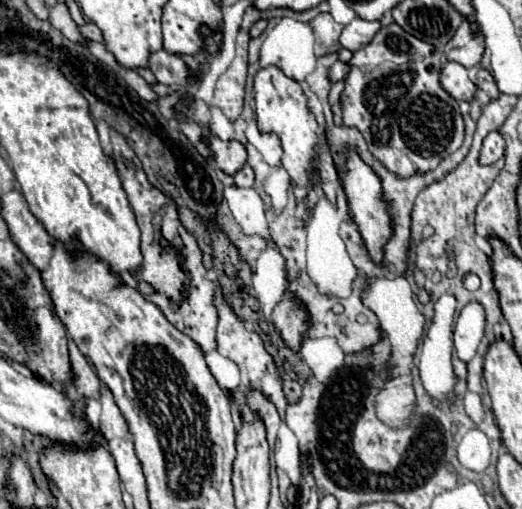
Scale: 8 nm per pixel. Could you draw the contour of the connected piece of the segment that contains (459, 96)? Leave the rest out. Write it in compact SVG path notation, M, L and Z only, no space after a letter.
M444 61L440 71L440 85L456 101L470 101L476 93L476 85L470 81L466 67L454 61Z

